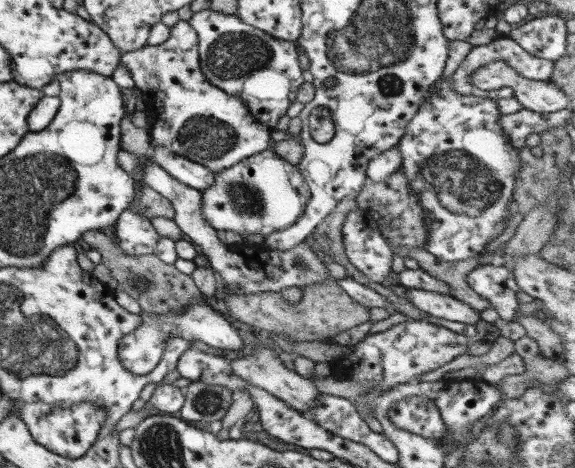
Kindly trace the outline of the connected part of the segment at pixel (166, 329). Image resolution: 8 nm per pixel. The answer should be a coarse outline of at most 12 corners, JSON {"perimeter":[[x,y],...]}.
{"perimeter":[[211,300],[142,311],[118,344],[121,364],[150,374],[178,336],[239,353],[243,341]]}

